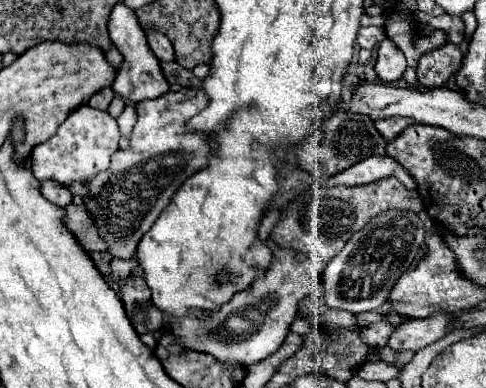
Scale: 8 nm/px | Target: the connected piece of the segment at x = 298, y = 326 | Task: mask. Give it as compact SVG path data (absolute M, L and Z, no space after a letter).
M296 318L296 320L292 322L292 326L290 326L290 332L296 332L296 334L300 334L300 336L308 336L308 334L314 332L314 326L308 324L308 322L302 320L302 318Z

